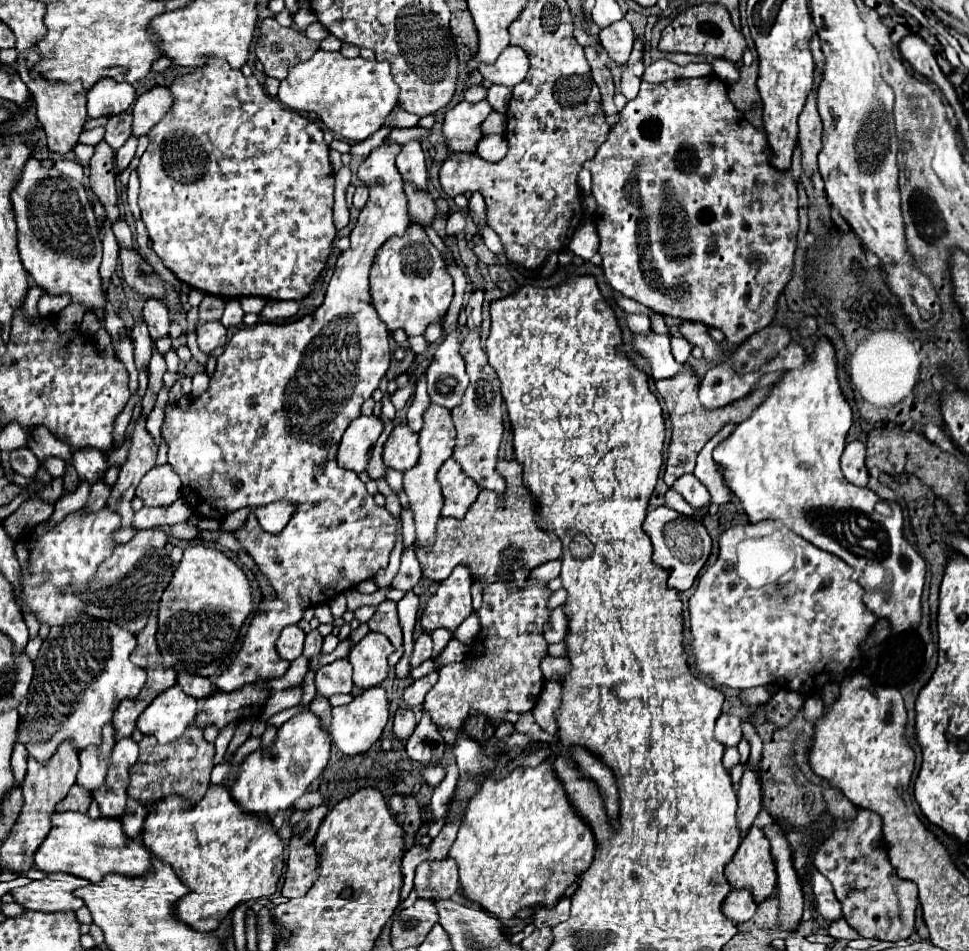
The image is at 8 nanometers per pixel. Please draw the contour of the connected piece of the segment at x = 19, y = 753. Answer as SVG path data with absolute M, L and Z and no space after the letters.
M21 743L13 745L13 753L11 753L11 769L15 773L15 781L17 785L23 783L25 779L25 771L27 771L27 751Z

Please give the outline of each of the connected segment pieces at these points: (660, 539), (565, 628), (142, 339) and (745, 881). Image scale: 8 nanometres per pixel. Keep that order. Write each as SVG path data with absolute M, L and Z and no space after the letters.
M657 507L653 511L647 511L643 529L653 541L653 561L669 573L667 585L677 591L689 589L711 553L711 539L705 527L701 523L695 523L693 517L681 515L669 507Z
M559 605L553 609L549 621L547 621L547 629L545 629L545 637L547 643L557 643L563 641L569 633L569 619L565 615L565 605Z
M141 319L135 321L135 325L131 329L131 341L135 345L135 367L139 371L139 387L145 389L147 387L147 365L149 365L151 347L153 347L145 321L141 321Z
M751 827L735 857L725 867L725 877L733 889L747 889L755 903L763 903L775 893L777 873L773 867L769 841L759 827Z

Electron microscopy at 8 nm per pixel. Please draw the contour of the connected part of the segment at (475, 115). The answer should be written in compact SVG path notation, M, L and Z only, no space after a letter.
M461 101L453 109L449 109L443 123L443 135L445 135L449 151L473 153L481 139L479 125L485 121L485 117L491 111L493 109L487 101L479 101L479 103Z

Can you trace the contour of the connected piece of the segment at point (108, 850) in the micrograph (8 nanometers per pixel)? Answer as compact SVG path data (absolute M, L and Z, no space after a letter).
M65 811L55 813L51 817L53 829L41 843L35 853L35 867L45 873L71 873L77 877L85 877L91 883L99 883L109 873L119 873L125 877L143 877L153 871L151 853L147 847L123 833L119 819L99 817L91 819L89 815Z

